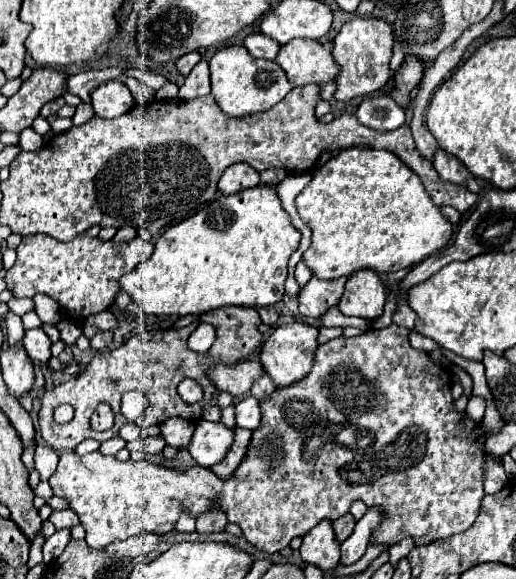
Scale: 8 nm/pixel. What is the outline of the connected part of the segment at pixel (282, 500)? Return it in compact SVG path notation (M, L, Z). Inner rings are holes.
M390 324L388 328L382 330L368 330L360 336L352 336L352 338L344 338L338 336L322 346L318 346L316 350L316 362L312 368L312 374L308 378L304 378L304 382L296 382L296 386L286 386L286 388L276 388L276 394L272 394L270 400L262 400L262 424L254 430L252 434L252 442L248 448L248 454L244 458L244 462L240 464L240 468L236 470L236 474L230 480L220 480L216 474L212 474L212 470L202 468L202 466L194 466L188 472L178 472L178 470L170 470L158 464L150 464L146 460L128 460L128 462L120 462L114 456L106 456L100 450L90 452L86 456L80 456L76 452L64 452L60 456L58 468L52 474L52 478L48 480L54 494L62 496L70 502L70 508L80 516L80 524L86 528L86 542L92 548L104 548L110 542L116 540L124 540L128 536L134 534L142 534L142 532L170 532L176 526L176 520L180 516L180 510L186 508L192 516L202 514L204 510L210 508L212 498L216 496L220 502L220 508L226 512L228 522L236 522L242 528L242 534L246 536L248 542L252 542L258 550L262 552L280 552L282 548L286 548L290 544L292 538L296 536L304 536L308 534L320 520L328 518L328 520L336 520L342 514L348 512L350 504L354 500L362 500L366 506L382 506L386 512L384 522L374 530L370 542L382 542L382 544L396 544L406 536L412 536L416 544L428 544L436 538L446 538L458 532L468 530L468 526L472 526L472 522L476 520L476 514L480 510L480 500L484 496L484 488L482 488L482 460L488 456L484 450L484 436L482 436L482 426L480 422L470 420L466 414L460 414L454 410L454 400L450 394L450 386L452 386L452 376L446 368L438 366L432 362L432 358L410 346L408 340L408 330L396 324Z

